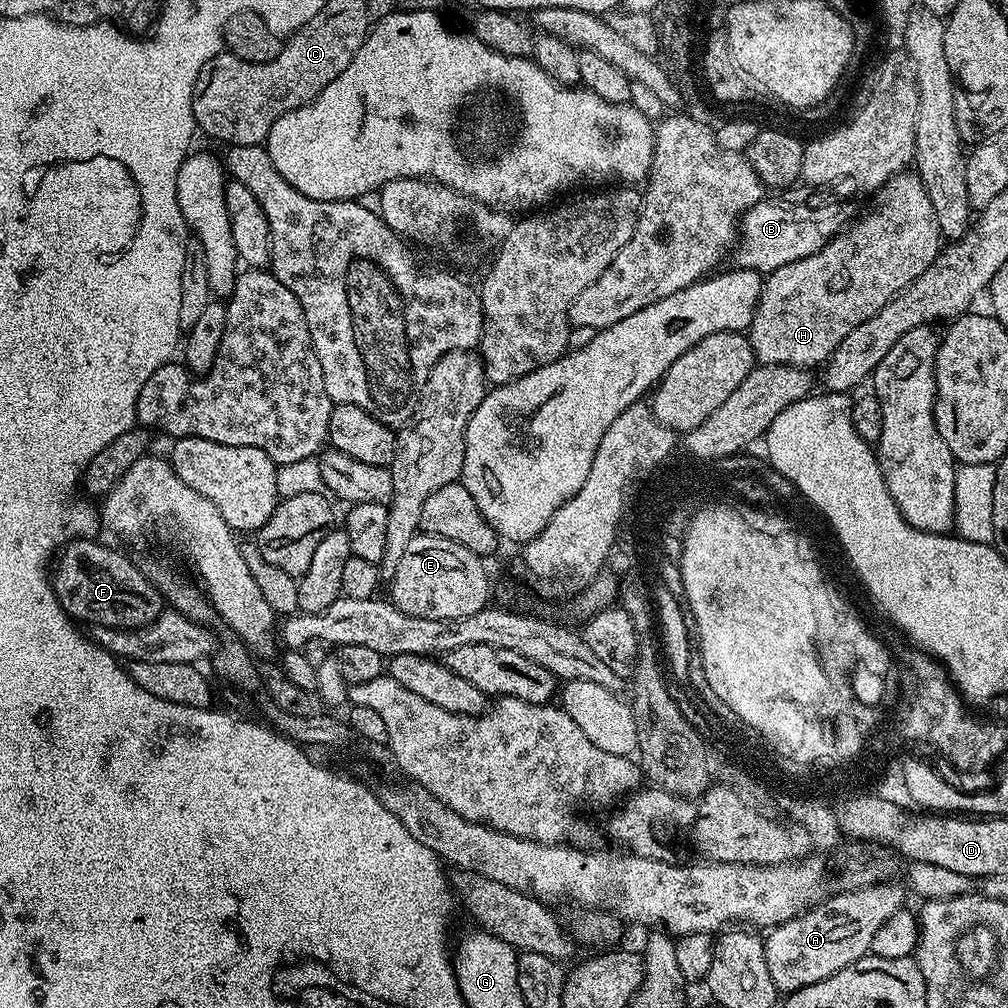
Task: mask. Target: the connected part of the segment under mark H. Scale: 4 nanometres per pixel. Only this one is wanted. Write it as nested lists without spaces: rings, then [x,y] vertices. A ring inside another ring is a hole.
[[[915,171],[895,172],[880,185],[875,196],[876,212],[857,215],[843,232],[826,242],[822,250],[810,254],[810,258],[798,258],[798,262],[778,266],[778,270],[763,277],[760,297],[756,302],[756,315],[746,332],[748,341],[752,343],[752,353],[760,364],[819,369],[842,342],[842,338],[854,330],[854,326],[862,326],[866,318],[874,318],[874,314],[878,314],[886,302],[909,288],[936,261],[942,251],[938,218],[930,206],[926,186]]]

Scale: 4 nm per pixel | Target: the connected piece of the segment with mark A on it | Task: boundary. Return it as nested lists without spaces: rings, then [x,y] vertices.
[[[899,883],[871,884],[829,895],[793,920],[776,925],[763,941],[766,967],[770,970],[770,978],[774,978],[777,993],[794,993],[822,978],[830,978],[830,974],[869,955],[874,934],[878,934],[886,918],[901,911],[904,896],[905,889]]]

